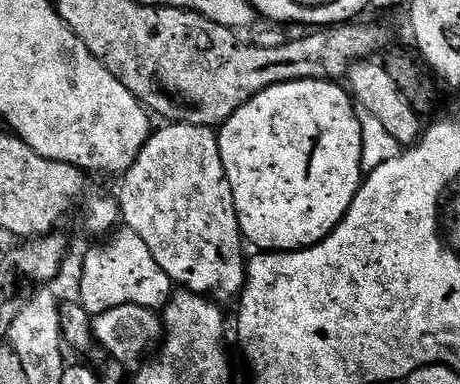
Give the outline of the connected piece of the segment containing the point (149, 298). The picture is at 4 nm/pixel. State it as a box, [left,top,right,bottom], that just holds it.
[77,227,172,318]

